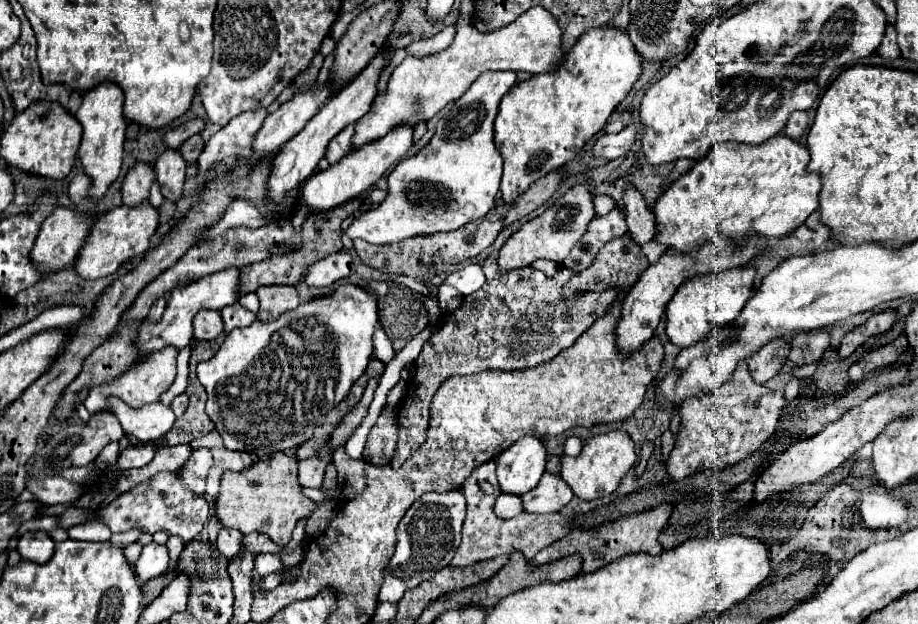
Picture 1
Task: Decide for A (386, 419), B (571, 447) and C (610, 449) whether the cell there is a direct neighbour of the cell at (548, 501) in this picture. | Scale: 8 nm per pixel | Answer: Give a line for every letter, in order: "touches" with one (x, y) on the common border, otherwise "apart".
A: apart
B: apart
C: touches (567, 484)

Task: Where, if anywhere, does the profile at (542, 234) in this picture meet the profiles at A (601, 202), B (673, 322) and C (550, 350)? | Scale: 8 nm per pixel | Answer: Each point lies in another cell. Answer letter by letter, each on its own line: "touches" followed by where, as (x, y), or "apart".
A: touches (593, 206)
B: apart
C: touches (510, 269)

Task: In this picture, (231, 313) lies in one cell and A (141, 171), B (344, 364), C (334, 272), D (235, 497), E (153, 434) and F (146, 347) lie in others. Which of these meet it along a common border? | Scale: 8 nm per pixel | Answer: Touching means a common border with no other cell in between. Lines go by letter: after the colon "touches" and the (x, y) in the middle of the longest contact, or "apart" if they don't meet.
A: apart
B: touches (242, 326)
C: apart
D: apart
E: apart
F: touches (227, 305)

